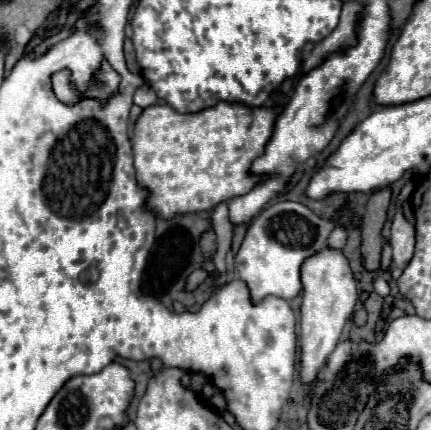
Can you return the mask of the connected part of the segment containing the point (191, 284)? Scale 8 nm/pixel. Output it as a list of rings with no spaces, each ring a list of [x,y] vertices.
[[[198,268],[198,270],[194,270],[194,272],[190,272],[188,274],[188,278],[186,278],[186,284],[184,284],[184,290],[196,290],[204,280],[208,278],[208,272],[206,270],[202,270],[202,268]]]

